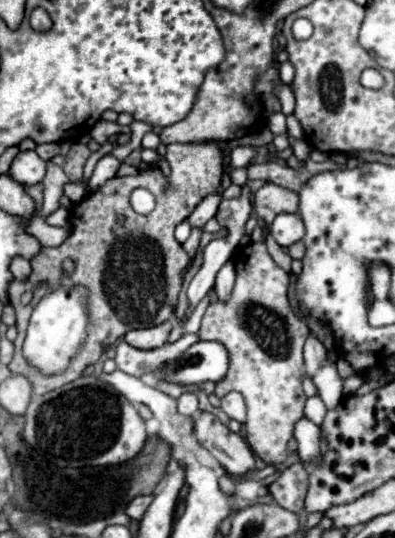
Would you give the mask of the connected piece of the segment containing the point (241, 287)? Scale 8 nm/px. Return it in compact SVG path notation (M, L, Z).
M266 241L250 243L236 255L236 283L226 303L210 303L198 331L199 340L220 341L228 353L238 355L238 363L230 363L224 381L216 383L216 395L240 391L246 399L248 419L246 439L252 451L266 463L282 463L288 457L288 441L294 423L304 413L306 395L302 391L302 347L308 327L298 319L288 301L290 275L280 269L266 251Z

